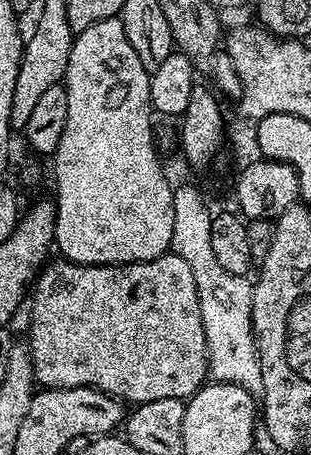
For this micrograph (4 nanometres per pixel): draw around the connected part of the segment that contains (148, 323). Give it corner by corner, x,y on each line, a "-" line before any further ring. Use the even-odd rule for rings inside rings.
167,253
147,263
129,264
123,268
122,276
111,264
73,264
67,268
67,284
63,287
63,279
55,279
54,291
40,313
40,331
32,330
28,338
35,380
43,388
93,387
112,397
124,397
136,405
166,397
186,401
201,389
208,379
210,354
206,351
196,277
192,277
192,269
184,257
-
136,296
138,309
136,313
128,313

